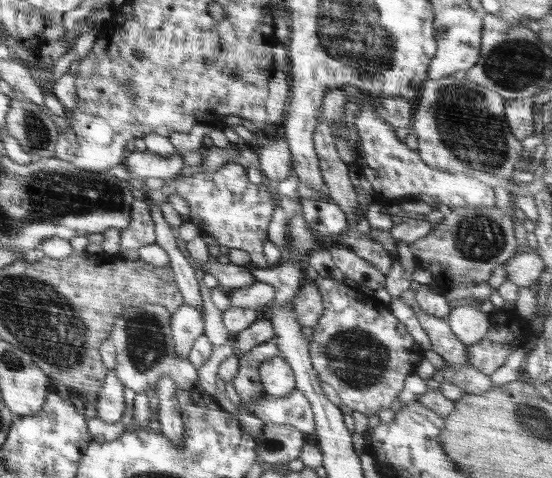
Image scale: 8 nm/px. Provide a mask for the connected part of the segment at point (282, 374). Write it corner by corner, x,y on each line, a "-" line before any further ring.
276,355
260,364
260,383
265,394
283,397
295,388
295,374
284,357

